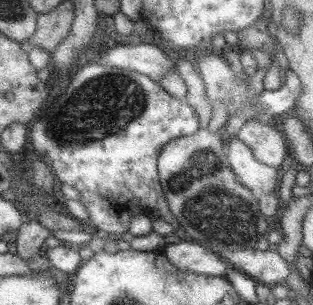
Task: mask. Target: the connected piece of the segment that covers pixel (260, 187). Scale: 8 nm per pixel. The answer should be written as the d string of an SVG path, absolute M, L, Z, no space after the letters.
M233 137L227 143L226 160L235 179L250 189L255 196L271 193L278 185L279 174L276 168L259 163L239 138Z

